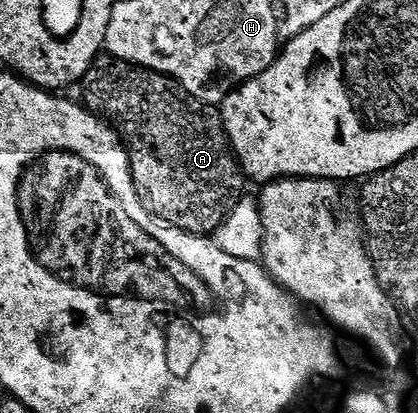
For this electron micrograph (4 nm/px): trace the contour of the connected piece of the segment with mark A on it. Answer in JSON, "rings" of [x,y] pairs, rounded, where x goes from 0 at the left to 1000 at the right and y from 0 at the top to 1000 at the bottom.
{"rings":[[[230,140],[196,196],[199,254],[246,286],[297,346],[337,494],[445,562],[514,569],[589,470],[589,424],[565,390],[524,264],[455,232],[402,182],[289,140]]]}

